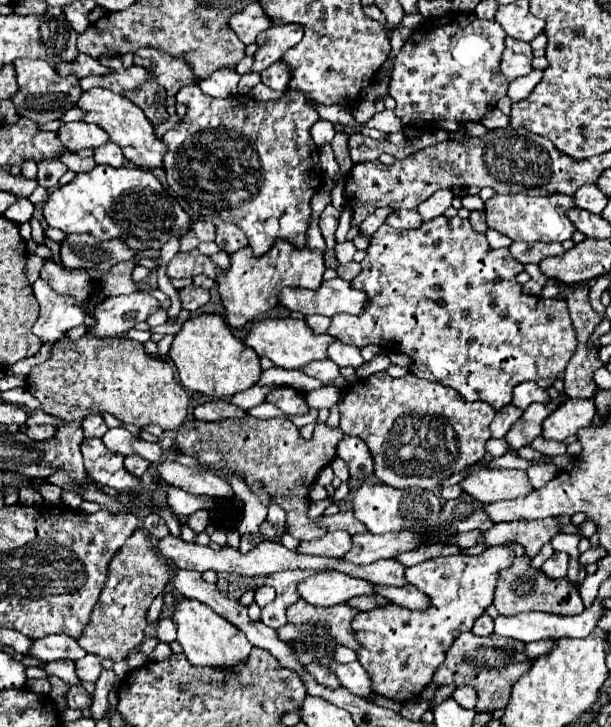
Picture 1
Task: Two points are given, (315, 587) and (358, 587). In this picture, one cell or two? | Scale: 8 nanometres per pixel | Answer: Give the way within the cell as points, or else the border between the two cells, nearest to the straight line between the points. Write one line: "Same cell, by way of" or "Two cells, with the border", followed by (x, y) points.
Same cell, by way of (337, 591)

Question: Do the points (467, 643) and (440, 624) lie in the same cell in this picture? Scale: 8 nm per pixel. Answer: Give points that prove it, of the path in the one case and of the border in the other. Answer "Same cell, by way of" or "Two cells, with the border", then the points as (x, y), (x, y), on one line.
Two cells, with the border (432, 681), (434, 672), (444, 662), (446, 652), (456, 639), (456, 636), (472, 631)

